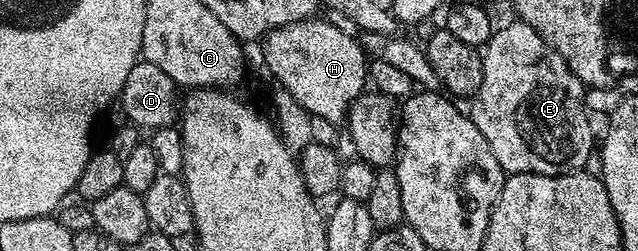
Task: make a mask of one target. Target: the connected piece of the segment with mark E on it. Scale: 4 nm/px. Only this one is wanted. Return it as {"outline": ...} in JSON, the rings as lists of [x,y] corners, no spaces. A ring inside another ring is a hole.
{"outline":[[[519,18],[513,19],[513,21],[513,24],[508,24],[505,28],[497,27],[493,31],[492,37],[488,39],[486,47],[483,49],[484,65],[482,66],[482,86],[470,100],[470,104],[472,104],[472,108],[470,107],[470,115],[474,126],[478,126],[478,130],[482,130],[482,138],[486,138],[490,150],[494,150],[494,158],[498,158],[498,166],[502,166],[505,174],[546,174],[547,176],[561,176],[567,172],[579,172],[587,165],[584,163],[591,156],[593,159],[594,156],[592,124],[588,121],[588,108],[584,105],[586,85],[570,70],[570,66],[566,66],[566,62],[562,57],[544,41],[542,34],[538,34],[538,30],[534,30],[534,26],[524,23]]]}

